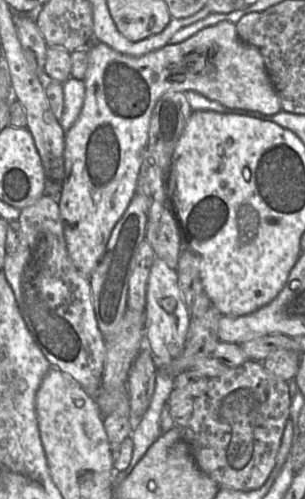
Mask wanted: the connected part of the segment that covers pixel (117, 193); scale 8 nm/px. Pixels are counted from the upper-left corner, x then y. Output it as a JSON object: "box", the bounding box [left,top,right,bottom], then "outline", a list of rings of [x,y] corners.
{"box":[56,22,282,277],"outline":[[[219,22],[181,43],[166,45],[140,57],[119,53],[96,41],[87,47],[87,51],[84,104],[76,122],[65,135],[65,176],[61,193],[56,199],[68,255],[76,269],[83,276],[90,277],[105,253],[114,226],[136,194],[141,154],[148,145],[151,114],[163,94],[190,90],[228,108],[257,111],[264,115],[274,115],[282,108],[261,53],[239,38],[232,22]]]}

